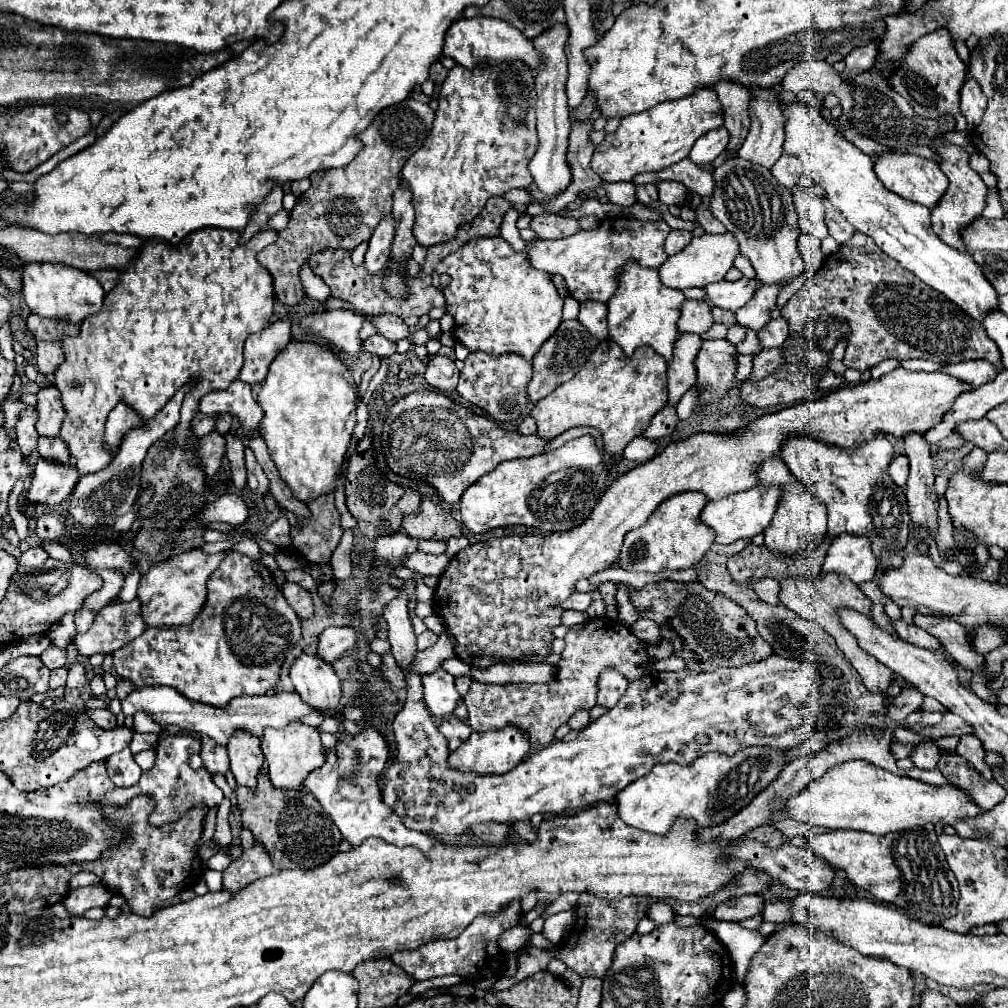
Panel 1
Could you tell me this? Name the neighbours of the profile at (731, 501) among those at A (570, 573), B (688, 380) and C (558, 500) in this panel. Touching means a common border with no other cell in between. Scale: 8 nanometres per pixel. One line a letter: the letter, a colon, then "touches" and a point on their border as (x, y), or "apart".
A: touches (732, 493)
B: apart
C: apart

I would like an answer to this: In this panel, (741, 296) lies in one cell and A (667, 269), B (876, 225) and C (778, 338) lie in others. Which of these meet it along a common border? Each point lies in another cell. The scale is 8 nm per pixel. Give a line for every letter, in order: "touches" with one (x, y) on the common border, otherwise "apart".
A: touches (713, 282)
B: apart
C: apart

